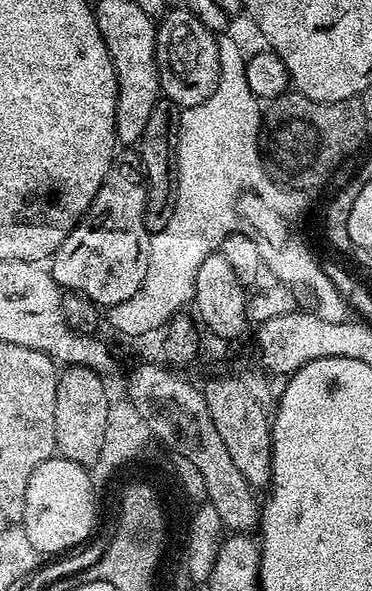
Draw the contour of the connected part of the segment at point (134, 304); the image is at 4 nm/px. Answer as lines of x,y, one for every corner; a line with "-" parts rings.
224,33
216,40
218,45
218,65
220,76
218,85
202,105
183,108
178,115
178,126
174,135
174,162
176,165
176,200
174,213
170,213
170,221
166,229
155,232
150,241
150,265
146,265
146,278
130,301
122,301
122,305
107,308
106,323
120,335
129,335
136,339
139,335
148,335
151,331
159,332
173,319
181,309
195,300
194,281
198,281
198,269
202,261
220,250
220,243
228,235
245,234
258,245
261,261
271,278
277,283
284,283
301,292
308,291
312,298
311,310
323,321
346,322
350,319
350,310
342,299
334,284
323,273
321,260
312,252
308,239
304,236
304,227
300,222
304,219
304,199
299,190
283,191
270,176
264,172
260,164
262,143
256,138
262,135
262,103
254,93
250,93
250,85
246,81
246,51

